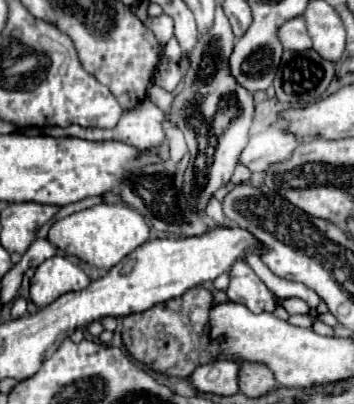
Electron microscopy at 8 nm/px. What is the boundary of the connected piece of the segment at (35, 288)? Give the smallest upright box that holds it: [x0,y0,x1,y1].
[31,256,89,308]

